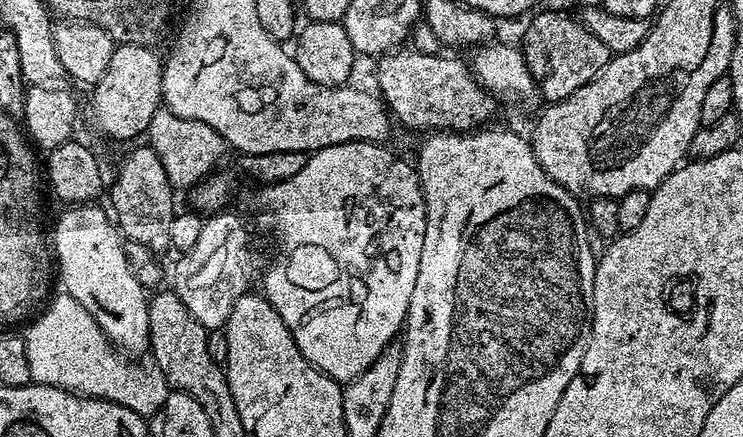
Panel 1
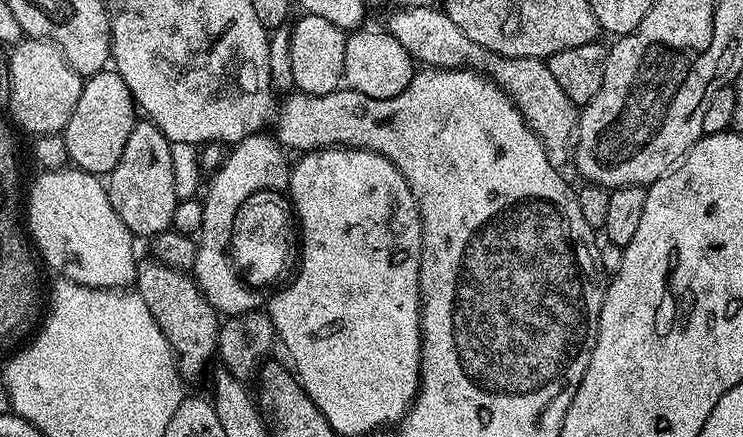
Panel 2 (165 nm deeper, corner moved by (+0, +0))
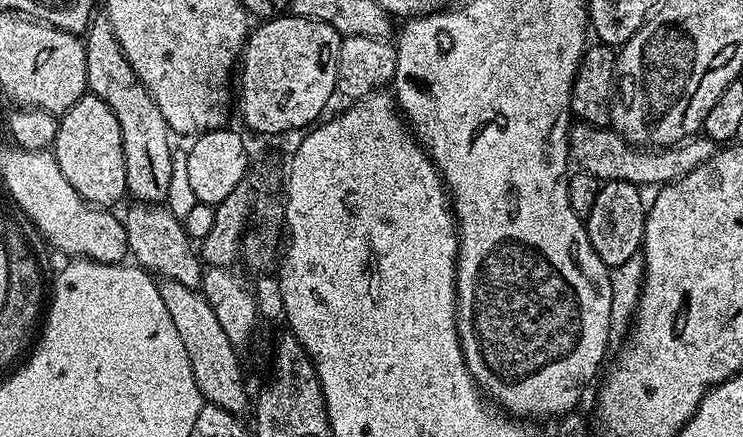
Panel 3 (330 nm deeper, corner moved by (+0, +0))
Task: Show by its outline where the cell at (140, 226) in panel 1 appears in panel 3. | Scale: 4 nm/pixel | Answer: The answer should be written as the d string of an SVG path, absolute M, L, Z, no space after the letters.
M97 19L89 27L83 42L86 50L88 92L100 96L102 102L106 102L110 110L114 110L120 123L124 143L127 195L133 196L133 201L146 204L167 201L168 191L172 188L172 148L168 145L170 129L166 118L162 118L162 110L158 110L154 98L150 98L138 74L134 74L134 66L130 66L107 19Z

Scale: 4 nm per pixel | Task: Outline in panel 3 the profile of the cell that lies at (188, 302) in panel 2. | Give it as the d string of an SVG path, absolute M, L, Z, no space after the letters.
M136 202L131 206L133 208L122 216L131 259L149 274L180 282L184 287L199 289L206 268L194 247L193 240L186 234L181 217L164 208L168 206L163 203Z

